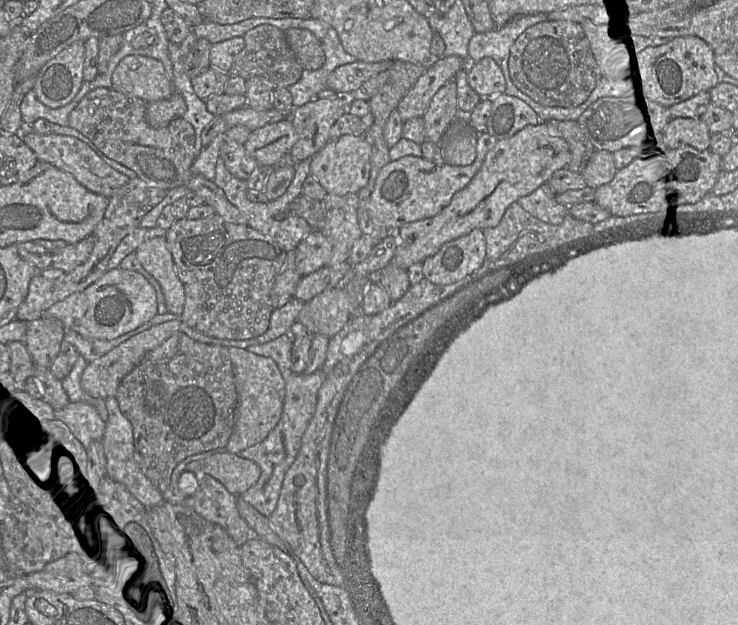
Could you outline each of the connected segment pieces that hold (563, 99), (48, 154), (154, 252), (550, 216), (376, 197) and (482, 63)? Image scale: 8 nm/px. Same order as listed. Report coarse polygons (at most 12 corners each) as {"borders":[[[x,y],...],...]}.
{"borders":[[[546,20],[511,47],[516,88],[577,107],[601,80],[581,24]],[[22,130],[37,160],[109,198],[129,181],[77,138]],[[165,237],[135,253],[159,283],[168,313],[181,316],[184,287]],[[548,182],[516,202],[534,217],[560,224],[568,207]],[[479,133],[468,166],[405,156],[381,168],[368,203],[394,232],[435,216],[497,141]],[[490,57],[470,63],[469,86],[482,98],[506,89],[501,67]]]}

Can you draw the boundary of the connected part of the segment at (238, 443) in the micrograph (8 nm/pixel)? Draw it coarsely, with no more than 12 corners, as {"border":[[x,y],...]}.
{"border":[[229,348],[237,391],[225,452],[259,444],[281,418],[271,358]]}

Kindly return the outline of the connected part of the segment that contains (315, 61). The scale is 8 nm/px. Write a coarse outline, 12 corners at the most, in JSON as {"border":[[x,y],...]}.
{"border":[[306,29],[284,32],[303,70],[325,63],[321,41]]}

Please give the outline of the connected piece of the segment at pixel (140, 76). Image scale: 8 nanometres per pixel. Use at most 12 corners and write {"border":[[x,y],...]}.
{"border":[[124,57],[115,91],[146,103],[175,92],[163,64]]}

